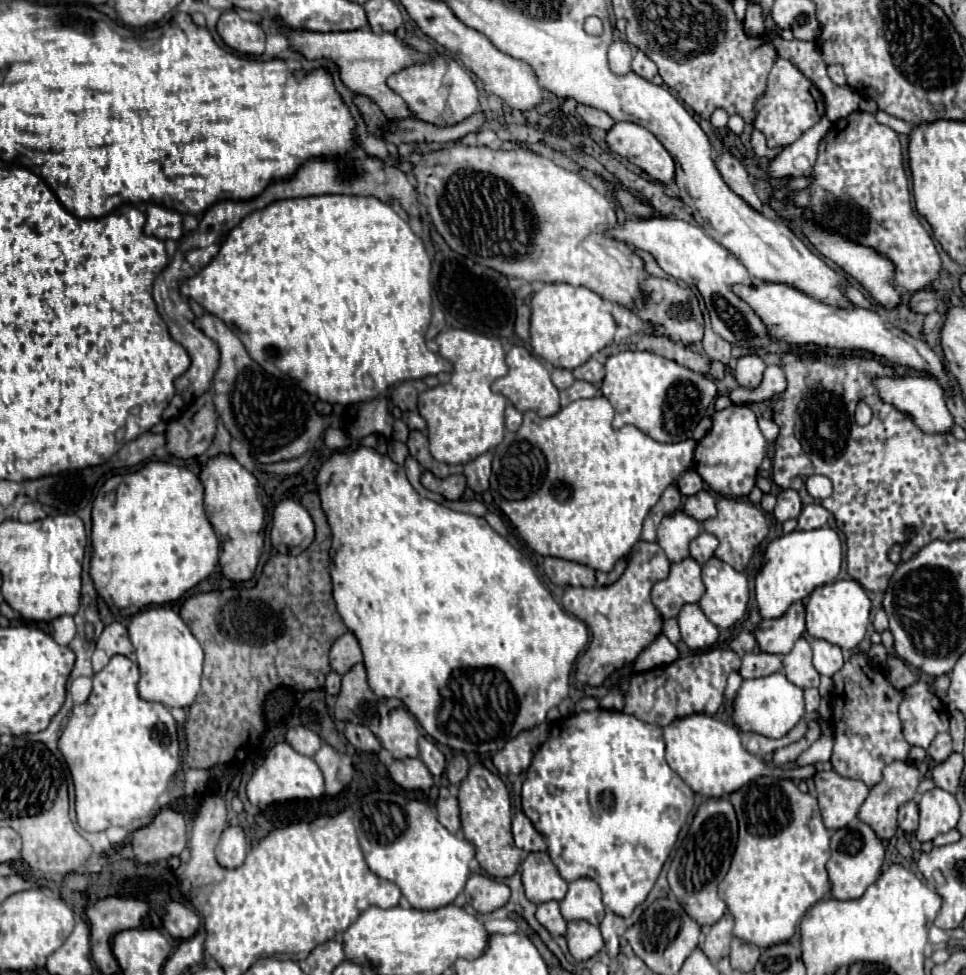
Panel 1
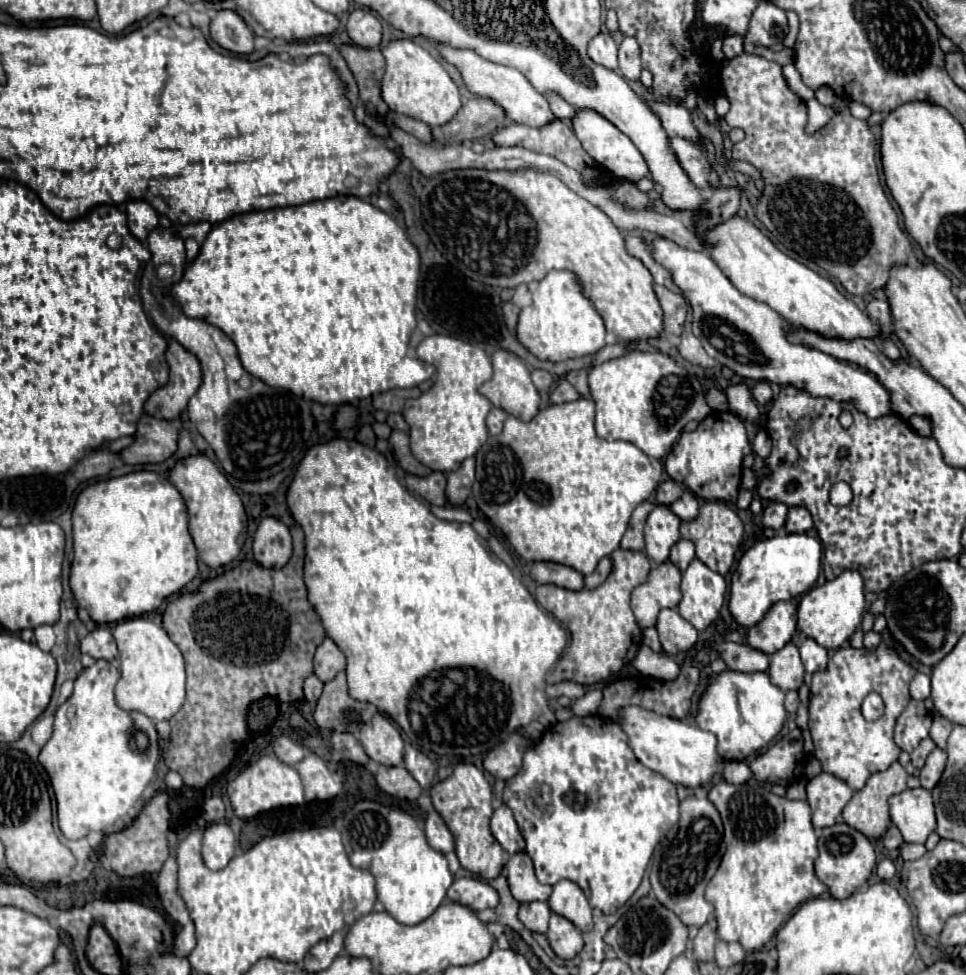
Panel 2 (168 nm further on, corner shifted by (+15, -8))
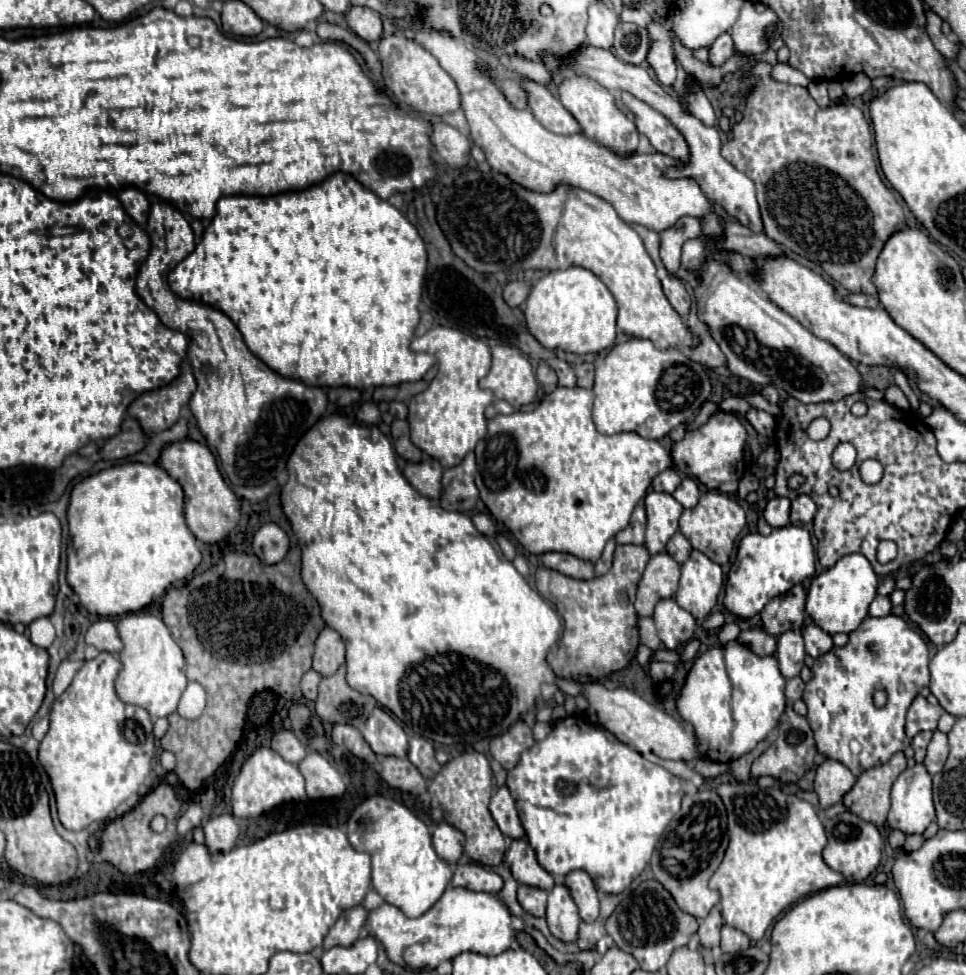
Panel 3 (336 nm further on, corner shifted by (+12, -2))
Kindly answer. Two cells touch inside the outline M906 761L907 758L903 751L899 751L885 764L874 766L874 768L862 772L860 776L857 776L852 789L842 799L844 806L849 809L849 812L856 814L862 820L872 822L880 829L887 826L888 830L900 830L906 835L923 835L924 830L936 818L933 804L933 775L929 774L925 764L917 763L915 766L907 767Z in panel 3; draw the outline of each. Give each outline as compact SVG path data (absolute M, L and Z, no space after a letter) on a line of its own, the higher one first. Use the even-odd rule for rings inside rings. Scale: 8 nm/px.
M899 751L885 764L862 772L842 799L844 806L862 820L882 829L886 826L891 805L892 786L897 776L906 769L906 761L903 751Z
M917 763L906 767L894 781L890 793L890 809L887 814L888 830L900 830L906 835L923 835L924 830L935 821L935 806L933 804L933 775L929 774L926 765Z

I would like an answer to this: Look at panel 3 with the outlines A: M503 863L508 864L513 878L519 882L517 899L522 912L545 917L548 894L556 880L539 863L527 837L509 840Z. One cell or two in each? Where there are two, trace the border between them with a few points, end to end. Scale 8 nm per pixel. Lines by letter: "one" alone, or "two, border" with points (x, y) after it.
A: two, border (519, 885), (524, 883), (548, 891)

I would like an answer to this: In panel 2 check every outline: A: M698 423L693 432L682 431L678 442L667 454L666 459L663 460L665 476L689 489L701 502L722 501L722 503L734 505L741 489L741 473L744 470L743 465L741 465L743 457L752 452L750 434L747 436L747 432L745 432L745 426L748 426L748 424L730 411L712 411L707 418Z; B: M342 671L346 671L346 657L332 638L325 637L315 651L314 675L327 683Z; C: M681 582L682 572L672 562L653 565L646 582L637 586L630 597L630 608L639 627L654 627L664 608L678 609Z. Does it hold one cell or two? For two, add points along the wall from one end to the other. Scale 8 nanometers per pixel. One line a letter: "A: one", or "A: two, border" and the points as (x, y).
A: one
B: one
C: one

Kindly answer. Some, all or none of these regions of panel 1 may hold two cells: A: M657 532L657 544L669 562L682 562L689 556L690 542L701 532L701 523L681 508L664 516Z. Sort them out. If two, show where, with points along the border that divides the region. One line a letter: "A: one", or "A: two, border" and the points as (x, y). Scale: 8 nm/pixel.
A: one

